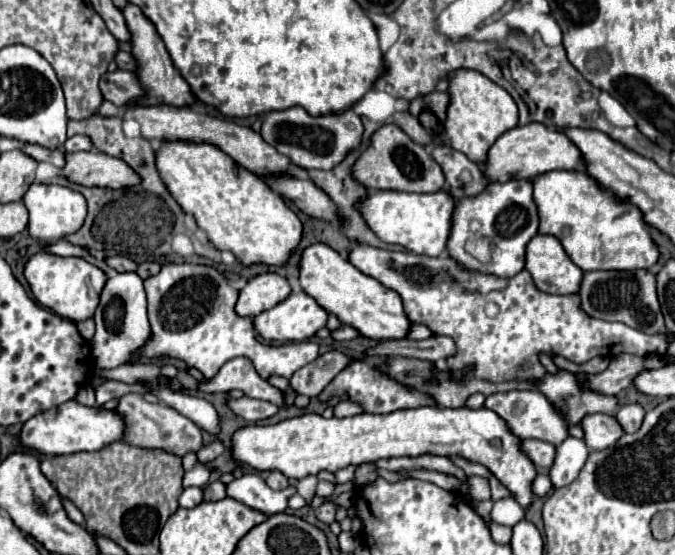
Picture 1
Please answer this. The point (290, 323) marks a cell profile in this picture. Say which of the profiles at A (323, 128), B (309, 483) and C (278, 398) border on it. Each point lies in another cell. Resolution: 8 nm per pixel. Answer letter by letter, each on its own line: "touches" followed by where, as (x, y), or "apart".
A: apart
B: apart
C: apart

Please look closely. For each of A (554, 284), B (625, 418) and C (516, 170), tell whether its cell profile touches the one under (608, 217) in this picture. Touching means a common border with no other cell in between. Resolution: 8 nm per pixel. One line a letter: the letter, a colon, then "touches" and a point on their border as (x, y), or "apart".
A: touches (564, 249)
B: apart
C: touches (559, 170)

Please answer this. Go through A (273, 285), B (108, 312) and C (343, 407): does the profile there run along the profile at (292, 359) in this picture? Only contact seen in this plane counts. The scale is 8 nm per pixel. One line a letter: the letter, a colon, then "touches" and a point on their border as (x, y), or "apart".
A: touches (237, 312)
B: touches (147, 318)
C: apart

